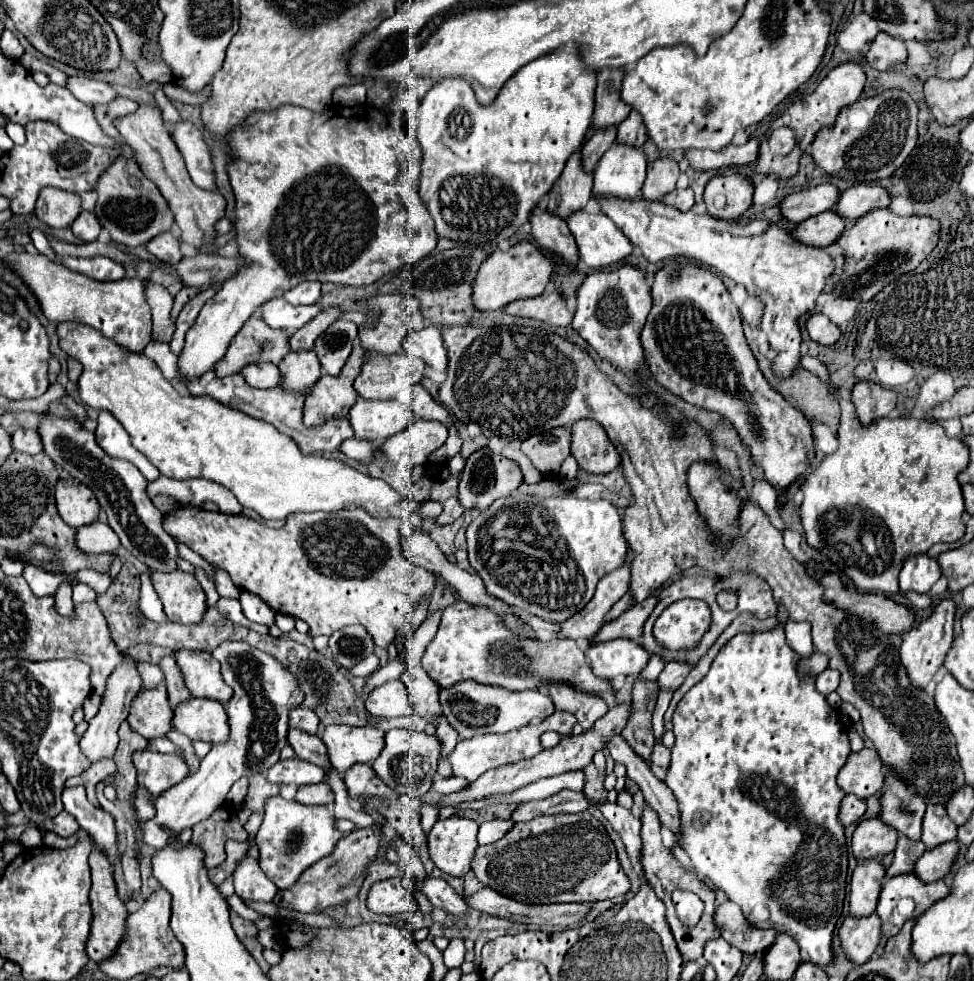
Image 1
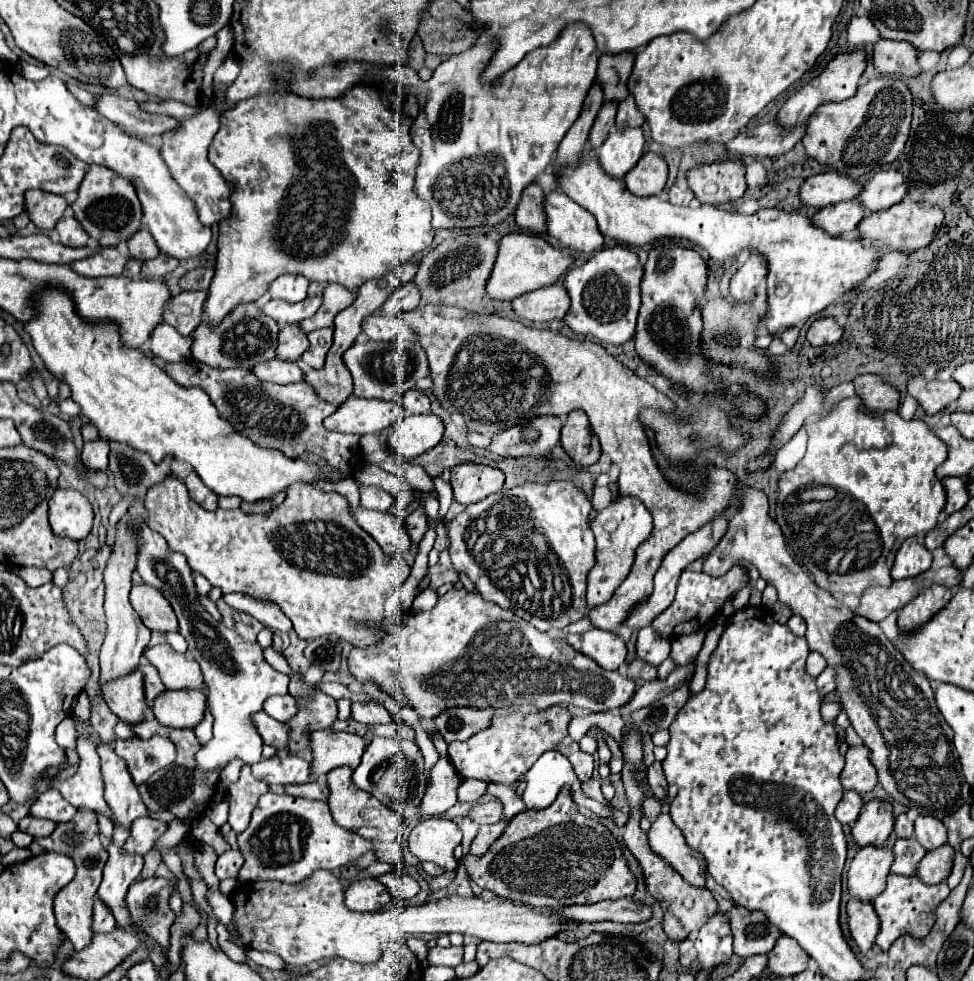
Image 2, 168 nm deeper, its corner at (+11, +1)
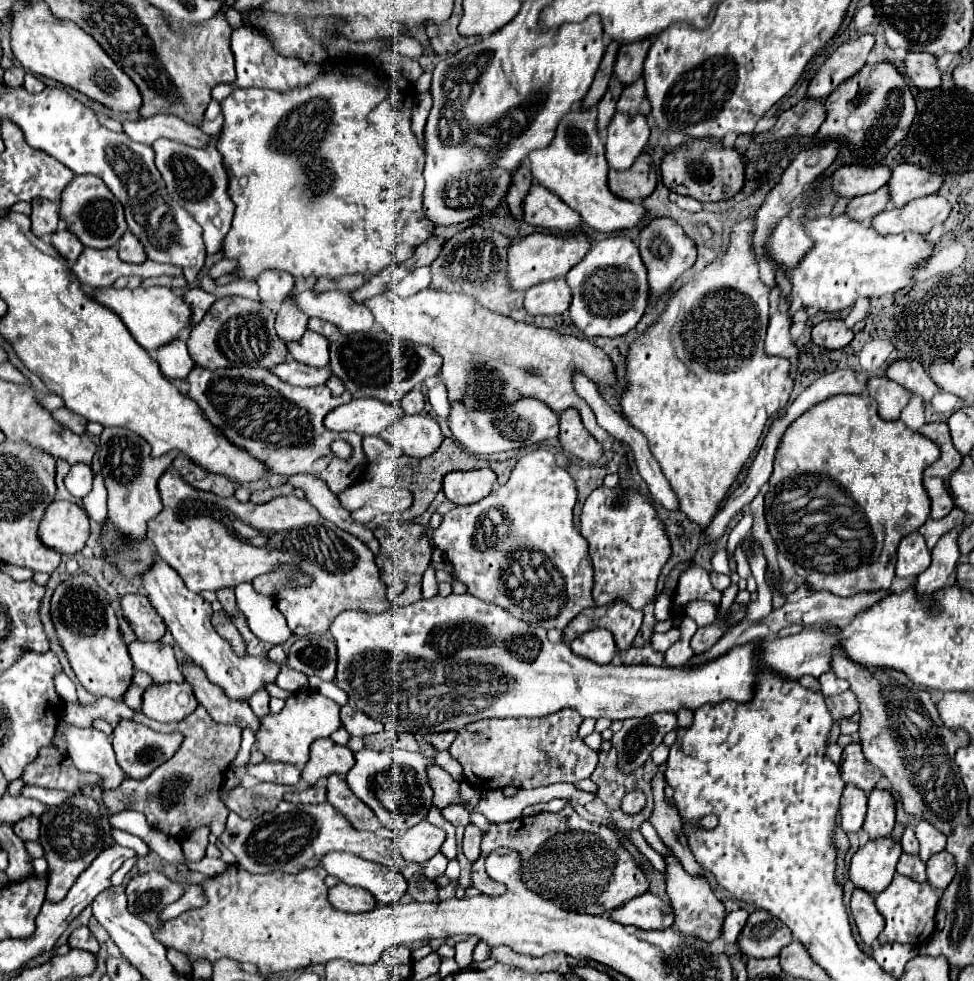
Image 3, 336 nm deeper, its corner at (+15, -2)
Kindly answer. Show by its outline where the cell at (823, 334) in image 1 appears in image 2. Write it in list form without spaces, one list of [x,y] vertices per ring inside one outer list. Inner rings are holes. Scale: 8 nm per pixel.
[[[818,318],[810,324],[806,340],[812,346],[824,346],[824,344],[838,342],[840,336],[842,336],[842,328],[834,322],[834,318]]]

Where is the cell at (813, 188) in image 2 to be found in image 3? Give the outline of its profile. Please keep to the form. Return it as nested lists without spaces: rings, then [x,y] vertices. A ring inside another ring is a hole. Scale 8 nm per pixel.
[[[880,163],[874,165],[850,165],[840,167],[830,175],[830,183],[840,197],[860,197],[866,193],[878,191],[882,185],[888,183],[892,175],[890,167]]]

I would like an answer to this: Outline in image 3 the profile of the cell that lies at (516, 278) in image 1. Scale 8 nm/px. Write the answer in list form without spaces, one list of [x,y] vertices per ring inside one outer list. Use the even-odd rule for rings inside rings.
[[[532,233],[524,239],[512,241],[508,249],[508,281],[512,289],[526,291],[542,281],[566,277],[566,273],[582,261],[582,257],[590,249],[590,239],[586,233],[578,233],[574,237],[556,237],[548,233]]]

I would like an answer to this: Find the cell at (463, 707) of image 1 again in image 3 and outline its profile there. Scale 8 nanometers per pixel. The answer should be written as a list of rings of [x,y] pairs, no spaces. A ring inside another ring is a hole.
[[[446,731],[446,733],[434,733],[432,735],[432,747],[436,751],[446,751],[450,747],[450,743],[454,741],[456,733],[454,731]]]

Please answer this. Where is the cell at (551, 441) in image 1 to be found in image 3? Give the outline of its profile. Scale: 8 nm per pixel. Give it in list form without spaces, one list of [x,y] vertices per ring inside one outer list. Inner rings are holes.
[[[518,399],[512,405],[494,407],[494,409],[482,409],[482,407],[468,409],[462,401],[452,401],[448,427],[454,439],[468,453],[490,455],[490,453],[502,453],[510,449],[536,445],[546,439],[558,437],[558,413],[554,413],[548,405],[544,405],[538,399]]]

